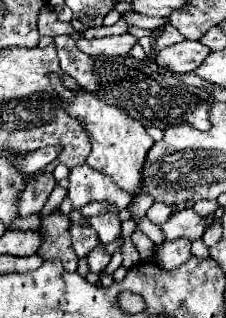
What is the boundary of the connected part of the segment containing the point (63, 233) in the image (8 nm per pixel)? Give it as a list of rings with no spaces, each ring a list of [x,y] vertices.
[[[55,208],[49,216],[43,216],[41,226],[39,226],[39,234],[43,236],[43,242],[37,250],[37,254],[43,260],[59,258],[67,272],[75,272],[79,258],[71,248],[69,226],[71,226],[69,216],[61,214],[59,208]]]

